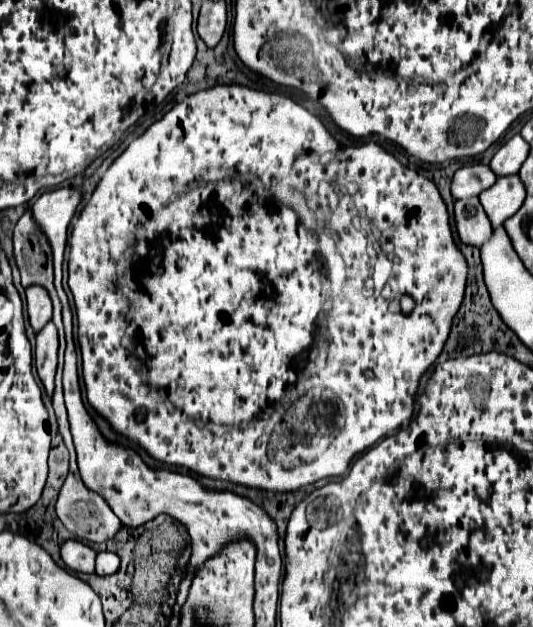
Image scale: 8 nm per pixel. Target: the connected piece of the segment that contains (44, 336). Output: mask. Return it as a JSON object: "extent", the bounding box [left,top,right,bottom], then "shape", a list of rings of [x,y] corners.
{"extent":[34,320,58,396],"shape":[[[52,320],[36,334],[34,364],[36,364],[38,378],[42,380],[46,392],[52,396],[54,374],[56,374],[56,364],[58,364],[58,330]]]}

